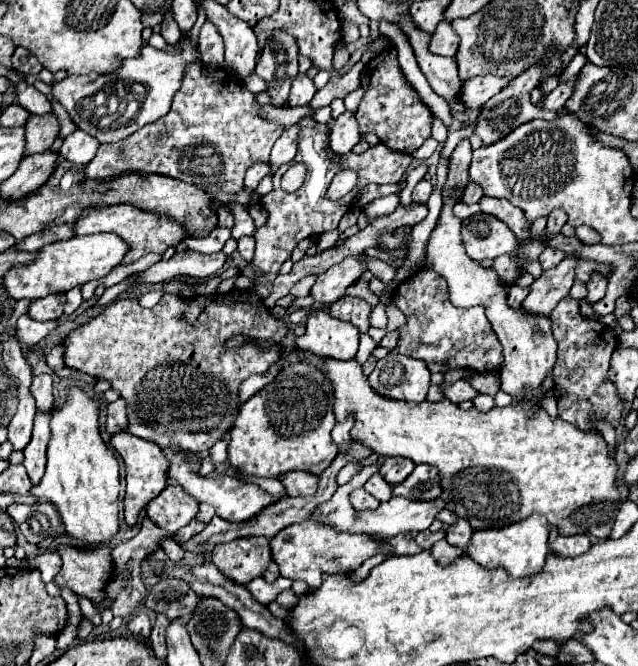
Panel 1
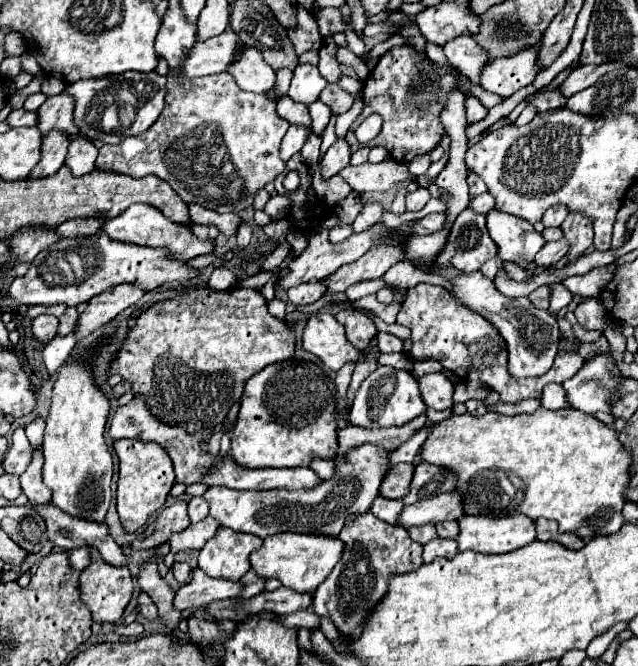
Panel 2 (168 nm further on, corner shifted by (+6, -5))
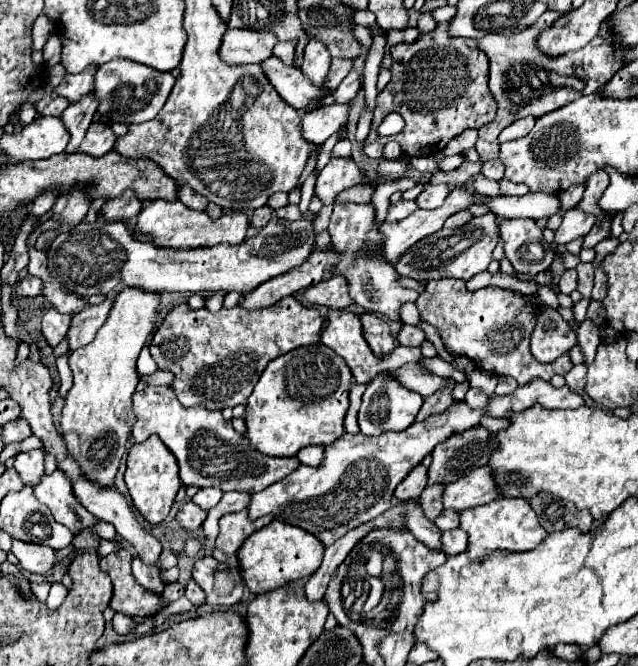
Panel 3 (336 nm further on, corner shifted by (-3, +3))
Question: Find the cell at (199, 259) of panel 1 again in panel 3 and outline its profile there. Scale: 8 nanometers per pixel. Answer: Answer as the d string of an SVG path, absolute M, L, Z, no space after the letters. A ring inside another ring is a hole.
M107 297L103 303L99 303L99 305L87 305L81 313L73 315L71 327L67 331L69 349L83 347L83 345L91 343L93 337L95 337L95 331L107 319L111 307L113 307L113 297Z

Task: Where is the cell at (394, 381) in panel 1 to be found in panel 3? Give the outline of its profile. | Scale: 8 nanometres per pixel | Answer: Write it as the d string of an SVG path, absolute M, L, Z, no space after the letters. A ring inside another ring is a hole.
M379 373L371 383L367 383L367 391L363 393L363 403L359 409L359 427L361 433L371 437L371 435L381 435L385 431L403 431L407 429L413 421L415 415L419 413L423 405L423 397L415 391L407 391L393 375L389 373Z

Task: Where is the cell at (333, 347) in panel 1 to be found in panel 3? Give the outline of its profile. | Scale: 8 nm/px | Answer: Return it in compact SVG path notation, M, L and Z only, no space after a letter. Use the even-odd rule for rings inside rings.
M329 309L327 313L327 323L325 323L325 329L321 333L321 343L327 345L329 349L333 349L337 355L341 355L347 363L347 367L351 369L353 377L357 383L367 383L371 377L375 377L377 373L381 371L391 371L395 367L401 367L405 363L411 363L411 361L419 361L421 359L421 351L419 347L415 349L409 349L409 347L395 347L391 351L391 355L383 355L383 359L379 359L379 355L375 355L371 351L371 347L367 345L367 341L363 339L363 331L361 331L361 321L355 313L351 311L345 311L345 309Z

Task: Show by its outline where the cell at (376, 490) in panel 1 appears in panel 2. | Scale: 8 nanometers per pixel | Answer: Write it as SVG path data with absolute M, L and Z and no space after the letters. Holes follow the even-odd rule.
M378 497L378 499L372 503L372 513L374 513L380 521L390 523L390 525L396 525L396 523L398 523L402 509L404 509L404 503L402 503L402 501L392 501L392 499L382 499L382 497Z

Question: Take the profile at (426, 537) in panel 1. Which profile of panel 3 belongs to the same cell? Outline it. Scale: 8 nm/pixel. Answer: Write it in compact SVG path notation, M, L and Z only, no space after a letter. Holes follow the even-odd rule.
M433 485L433 487L427 487L419 497L423 513L429 521L435 521L437 515L441 515L441 511L443 511L441 493L443 493L443 485Z

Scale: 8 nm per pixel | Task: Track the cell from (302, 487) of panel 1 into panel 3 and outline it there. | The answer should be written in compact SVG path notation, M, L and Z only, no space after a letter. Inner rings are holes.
M145 387L133 395L133 439L145 441L149 433L161 437L169 451L177 457L179 477L183 485L219 487L221 491L263 491L271 483L287 477L301 463L297 457L267 457L249 447L245 435L239 435L231 421L225 421L221 411L207 411L205 407L181 407L171 387Z

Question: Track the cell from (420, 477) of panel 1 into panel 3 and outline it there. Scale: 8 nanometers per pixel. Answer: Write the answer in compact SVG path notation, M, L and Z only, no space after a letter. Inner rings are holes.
M473 427L451 439L439 443L433 451L433 463L429 467L429 485L453 483L463 475L483 467L489 459L489 431L483 427ZM451 461L451 469L449 469Z

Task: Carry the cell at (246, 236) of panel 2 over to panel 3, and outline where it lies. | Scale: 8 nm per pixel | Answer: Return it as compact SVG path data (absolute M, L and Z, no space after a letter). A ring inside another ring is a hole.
M263 205L261 209L255 209L255 213L251 217L251 227L261 229L261 227L265 227L271 221L271 217L273 217L273 209L269 209L267 205Z

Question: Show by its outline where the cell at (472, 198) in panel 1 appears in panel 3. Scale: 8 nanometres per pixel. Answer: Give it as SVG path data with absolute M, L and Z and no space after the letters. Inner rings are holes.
M495 159L495 161L487 161L487 163L483 163L481 173L483 173L487 179L499 181L499 179L503 177L503 163L501 163L499 159Z

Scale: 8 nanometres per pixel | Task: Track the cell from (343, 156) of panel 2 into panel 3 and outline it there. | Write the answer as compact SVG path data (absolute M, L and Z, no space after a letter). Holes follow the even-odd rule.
M331 159L319 173L315 183L315 195L323 201L323 205L331 205L335 195L351 185L368 184L378 179L371 179L359 173L359 167L353 159Z

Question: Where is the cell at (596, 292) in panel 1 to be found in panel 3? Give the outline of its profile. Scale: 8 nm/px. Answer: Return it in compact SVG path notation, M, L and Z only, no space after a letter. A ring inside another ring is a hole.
M585 319L581 325L579 325L579 331L577 331L577 343L585 355L585 363L589 365L595 357L595 351L599 347L599 331L597 331L597 325L591 321L591 319Z

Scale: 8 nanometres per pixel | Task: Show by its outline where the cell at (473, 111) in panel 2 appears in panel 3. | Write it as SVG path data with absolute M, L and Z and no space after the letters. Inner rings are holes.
M439 23L435 31L419 35L413 43L397 43L389 51L393 57L391 81L377 95L367 143L383 141L377 135L377 125L391 111L397 111L405 119L405 127L401 133L387 137L387 141L397 141L407 157L437 155L461 131L479 129L495 119L497 103L487 87L489 61L477 49L477 41L449 37L447 23Z

